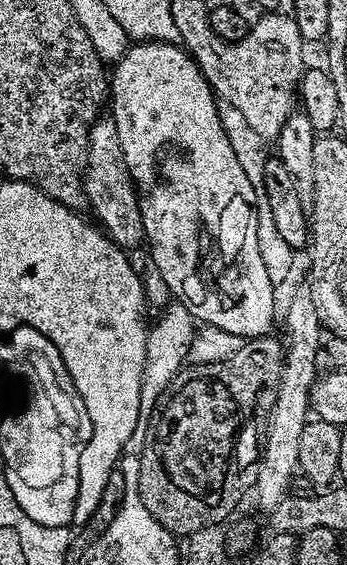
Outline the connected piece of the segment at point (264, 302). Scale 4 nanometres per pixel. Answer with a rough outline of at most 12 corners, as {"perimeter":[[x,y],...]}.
{"perimeter":[[175,42],[109,116],[145,248],[200,325],[268,335],[261,200]]}

